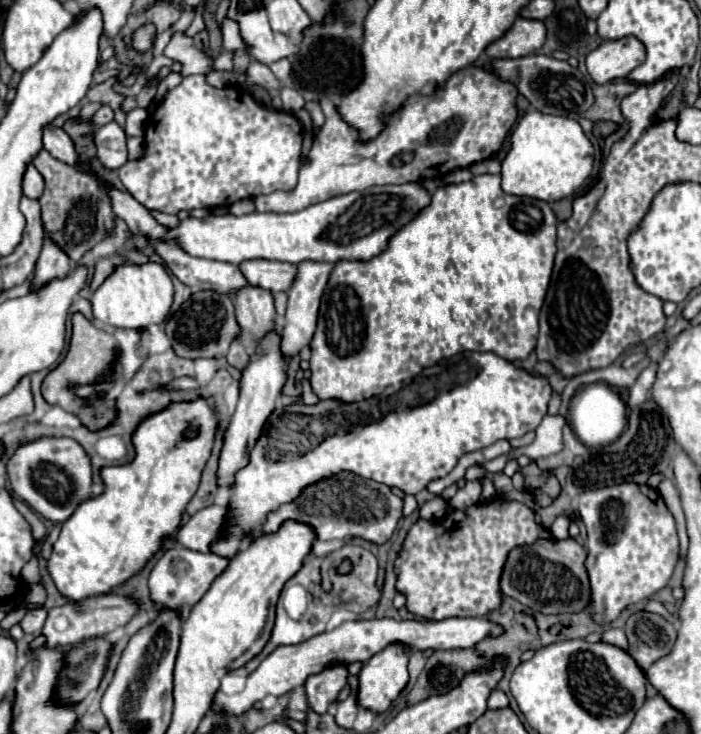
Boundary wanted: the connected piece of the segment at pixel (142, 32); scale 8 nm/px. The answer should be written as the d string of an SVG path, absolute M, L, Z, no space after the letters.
M149 24L149 26L143 26L135 32L133 40L131 40L131 46L137 48L137 50L149 50L151 48L151 42L155 38L155 26Z

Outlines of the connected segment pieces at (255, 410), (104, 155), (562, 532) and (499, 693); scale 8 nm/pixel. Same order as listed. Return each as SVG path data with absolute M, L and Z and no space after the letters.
M273 330L261 340L261 348L259 348L255 360L251 360L249 366L243 370L239 402L237 402L235 414L225 430L223 448L219 454L219 468L217 468L217 486L219 488L231 488L235 484L237 472L249 464L249 452L253 450L257 438L261 436L267 418L273 414L275 402L285 384L285 378L287 378L285 366L287 366L285 358L279 352L279 334L277 334L277 330Z
M109 122L95 130L97 156L109 170L119 170L127 162L127 136L117 122Z
M557 516L557 518L553 520L549 532L551 532L555 538L569 538L567 528L569 528L569 518L567 518L567 516Z
M493 690L491 696L489 696L487 706L493 708L493 710L495 708L505 708L505 706L509 706L509 698L507 698L507 694L503 690Z

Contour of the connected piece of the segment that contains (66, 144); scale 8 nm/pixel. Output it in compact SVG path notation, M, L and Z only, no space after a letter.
M47 124L45 130L43 130L43 146L55 158L59 158L59 160L63 160L67 164L75 164L75 160L77 160L71 138L61 128L57 128L53 124Z

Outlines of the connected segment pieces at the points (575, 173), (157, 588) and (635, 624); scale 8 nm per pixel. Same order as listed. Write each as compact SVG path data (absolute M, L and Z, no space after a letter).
M527 112L515 124L511 148L501 164L501 188L507 194L529 196L543 202L557 202L575 196L593 170L593 144L583 134L577 120Z
M171 548L171 550L163 550L163 554L157 556L155 568L151 570L149 576L149 590L151 590L151 598L155 602L155 608L173 608L179 612L187 612L189 606L197 604L203 594L209 590L209 586L213 584L213 580L229 566L229 558L219 556L219 554L203 554L203 552L195 552L189 548Z
M639 610L627 618L625 634L629 638L627 652L643 670L647 670L661 656L669 654L677 638L677 630L671 622L647 610Z

